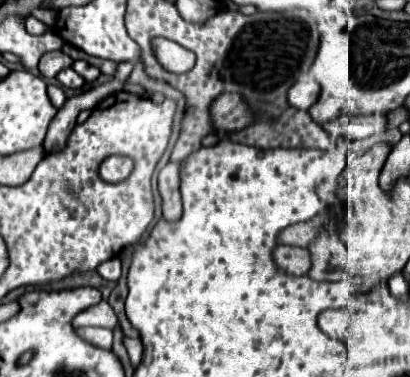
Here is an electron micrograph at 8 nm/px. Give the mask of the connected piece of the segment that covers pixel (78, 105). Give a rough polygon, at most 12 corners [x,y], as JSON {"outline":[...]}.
{"outline":[[120,63],[114,81],[70,97],[52,119],[44,151],[58,153],[76,127],[82,109],[116,93],[134,63]]}

